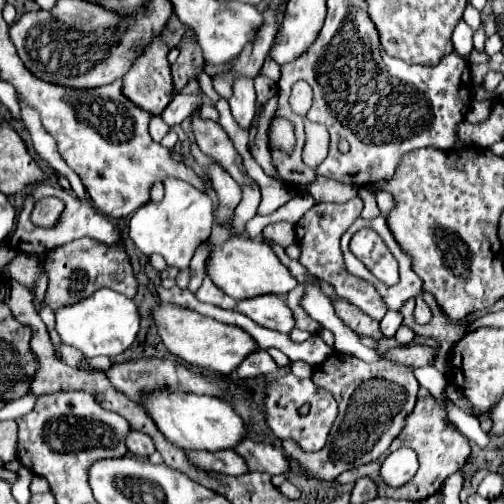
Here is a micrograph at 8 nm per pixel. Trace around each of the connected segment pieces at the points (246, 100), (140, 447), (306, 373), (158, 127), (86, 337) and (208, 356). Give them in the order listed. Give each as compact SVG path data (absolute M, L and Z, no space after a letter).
M238 75L234 79L234 95L228 103L236 123L244 129L250 129L256 111L256 93L254 93L252 79L248 79L246 75Z
M142 431L128 433L126 445L128 445L128 451L132 455L140 455L140 457L150 457L156 451L156 447L152 443L152 437L146 435L146 433L142 433Z
M294 361L294 363L290 363L290 371L296 377L310 377L312 371L314 371L314 367L308 365L308 363L304 363L304 361Z
M152 117L152 119L150 119L150 135L152 135L154 141L160 141L160 139L166 135L168 129L170 129L170 127L168 127L160 117Z
M98 289L88 299L80 299L68 307L60 307L56 313L56 331L62 343L80 349L88 359L96 355L114 357L122 353L136 339L140 329L140 315L132 299L112 289Z
M158 303L156 307L152 307L152 319L154 325L158 327L158 337L162 339L168 353L172 353L174 357L182 359L192 367L202 367L212 373L222 373L222 375L232 373L250 351L258 349L256 341L240 327L218 323L210 317L204 317L196 311L182 309L176 305Z

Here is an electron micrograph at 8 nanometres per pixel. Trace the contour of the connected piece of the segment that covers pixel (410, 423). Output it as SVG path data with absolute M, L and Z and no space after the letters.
M424 397L422 401L416 403L414 411L408 415L408 419L404 419L404 429L400 431L400 435L396 437L396 441L400 441L400 447L410 447L412 451L416 451L418 463L420 463L418 473L406 485L402 485L402 487L390 487L390 485L384 483L384 479L380 477L382 457L376 459L376 461L372 461L372 463L368 463L368 465L344 471L344 475L338 475L334 479L334 483L346 485L346 483L354 483L362 475L368 475L368 477L372 477L378 483L378 493L380 495L408 499L408 501L422 501L422 499L438 493L442 489L444 479L448 475L452 475L452 471L460 469L466 463L468 455L470 455L468 441L454 427L448 427L448 419L446 419L440 403L436 399L432 399L432 397Z

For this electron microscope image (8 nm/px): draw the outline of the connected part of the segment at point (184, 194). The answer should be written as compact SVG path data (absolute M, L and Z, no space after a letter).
M168 177L164 181L164 199L162 201L148 201L144 203L130 219L130 239L134 241L134 245L144 253L144 255L152 255L158 253L166 259L168 267L176 267L178 271L188 269L188 263L194 255L194 251L200 247L200 243L210 235L210 229L214 225L214 205L212 199L206 193L200 193L198 189L194 189L190 183Z

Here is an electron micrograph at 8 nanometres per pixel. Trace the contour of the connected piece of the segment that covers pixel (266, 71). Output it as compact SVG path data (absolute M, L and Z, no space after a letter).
M268 57L266 61L264 61L264 65L262 65L262 69L260 69L260 75L264 75L264 77L270 77L272 81L278 81L278 75L280 75L280 67Z

